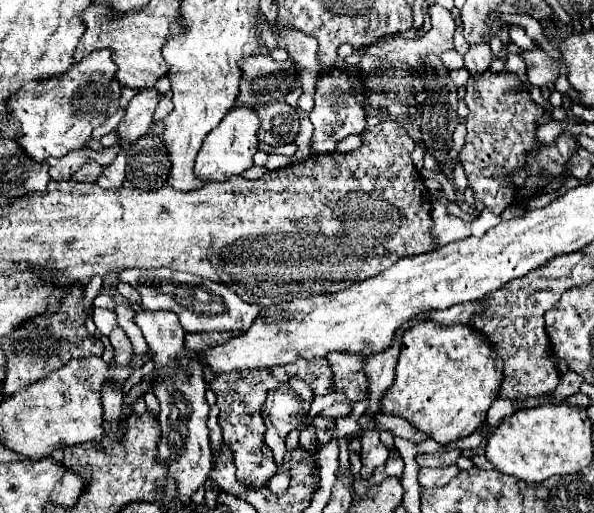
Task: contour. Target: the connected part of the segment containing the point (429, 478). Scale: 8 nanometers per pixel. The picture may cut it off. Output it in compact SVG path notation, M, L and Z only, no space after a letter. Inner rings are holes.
M456 465L438 467L438 469L420 469L418 483L420 483L420 487L442 487L452 477L456 477L456 473L458 473L458 467Z

